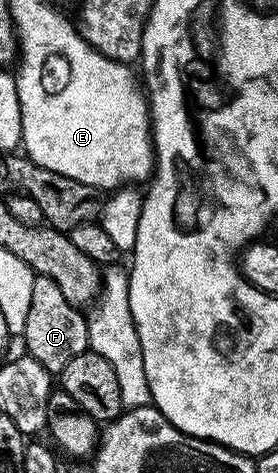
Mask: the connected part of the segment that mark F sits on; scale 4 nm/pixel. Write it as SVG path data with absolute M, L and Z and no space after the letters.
M41 277L34 279L34 291L30 295L30 311L26 315L26 327L22 334L27 356L38 359L48 372L58 375L74 359L74 355L89 352L88 318L77 306L71 305L62 295L61 288L53 279Z

